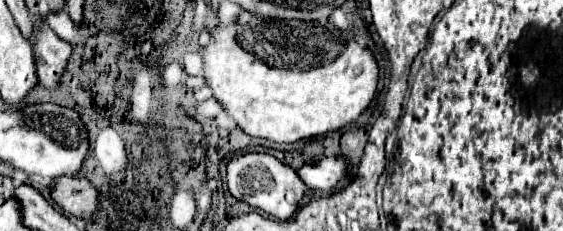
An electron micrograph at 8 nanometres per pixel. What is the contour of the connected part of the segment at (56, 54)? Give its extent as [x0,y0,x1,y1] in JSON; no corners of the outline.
[32,20,72,88]

